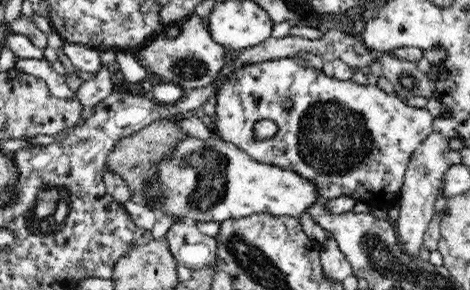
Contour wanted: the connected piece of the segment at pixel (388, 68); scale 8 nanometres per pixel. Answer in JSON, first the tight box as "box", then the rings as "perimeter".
{"box":[376,51,437,99],"perimeter":[[[386,51],[379,54],[376,60],[381,65],[383,75],[390,80],[400,99],[436,97],[437,82],[428,80],[428,76],[418,68],[416,62],[395,58],[389,53]]]}

